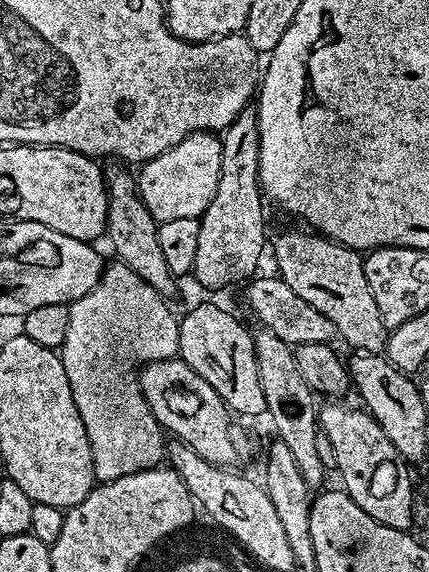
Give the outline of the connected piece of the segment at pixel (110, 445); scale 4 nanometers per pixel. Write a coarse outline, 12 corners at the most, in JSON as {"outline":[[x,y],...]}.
{"outline":[[120,262],[69,307],[65,378],[95,479],[162,465],[139,388],[179,320]]}

